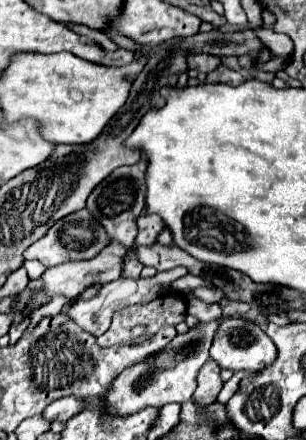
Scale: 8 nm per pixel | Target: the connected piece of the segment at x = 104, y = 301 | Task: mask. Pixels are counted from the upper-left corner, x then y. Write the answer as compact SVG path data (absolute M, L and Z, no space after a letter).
M173 267L169 271L161 271L157 273L155 277L149 277L149 279L117 279L117 281L111 281L107 283L99 295L95 295L93 299L87 299L87 301L77 301L69 311L69 319L73 319L73 323L77 323L83 331L99 337L101 333L105 333L109 329L109 323L111 323L111 317L117 309L125 309L129 305L137 305L137 303L149 303L153 301L157 295L161 295L163 291L167 291L171 287L171 283L179 277L183 277L187 273L185 267Z

